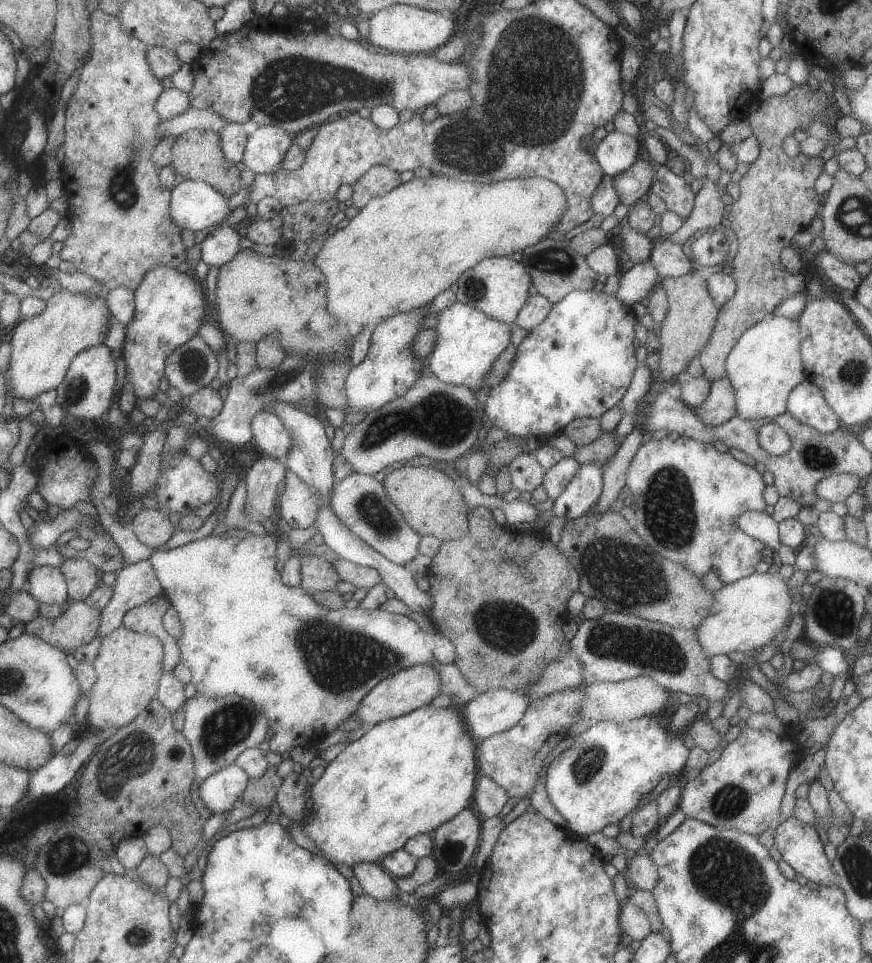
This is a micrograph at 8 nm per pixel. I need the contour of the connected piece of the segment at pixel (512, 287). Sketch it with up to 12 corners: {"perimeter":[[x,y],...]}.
{"perimeter":[[489,257],[456,280],[457,300],[512,324],[531,276]]}

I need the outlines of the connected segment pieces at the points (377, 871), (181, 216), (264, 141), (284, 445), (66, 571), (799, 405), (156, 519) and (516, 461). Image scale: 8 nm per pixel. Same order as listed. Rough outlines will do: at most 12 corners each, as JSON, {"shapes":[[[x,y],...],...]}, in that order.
{"shapes":[[[357,862],[351,870],[363,892],[375,900],[400,894],[379,862]],[[183,180],[170,190],[169,214],[195,233],[223,222],[228,198]],[[257,126],[242,163],[254,174],[281,169],[293,144],[281,128]],[[259,411],[248,422],[255,446],[284,463],[291,450],[280,418]],[[69,558],[58,569],[69,601],[83,601],[100,584],[88,560]],[[807,378],[787,397],[793,419],[833,432],[841,422]],[[140,510],[129,522],[135,538],[149,548],[176,532],[168,516]],[[533,453],[518,454],[507,466],[512,488],[530,493],[544,470]]]}

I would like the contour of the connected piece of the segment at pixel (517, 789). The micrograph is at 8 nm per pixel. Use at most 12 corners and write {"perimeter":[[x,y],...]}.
{"perimeter":[[585,682],[533,700],[476,742],[478,773],[515,804],[569,740]]}

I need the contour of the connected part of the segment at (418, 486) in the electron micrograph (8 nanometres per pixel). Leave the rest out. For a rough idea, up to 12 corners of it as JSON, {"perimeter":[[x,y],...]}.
{"perimeter":[[398,466],[382,482],[420,536],[467,535],[459,485],[435,467]]}

